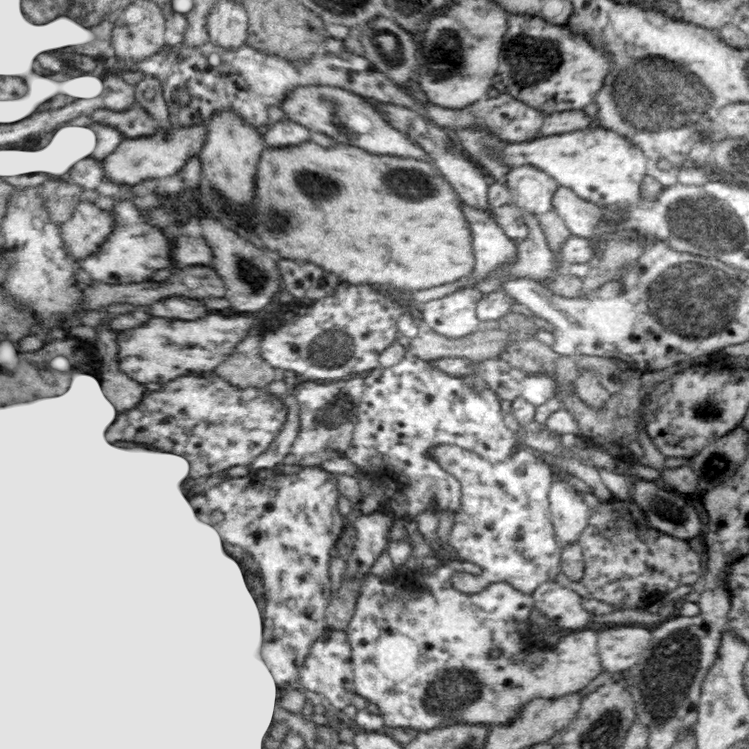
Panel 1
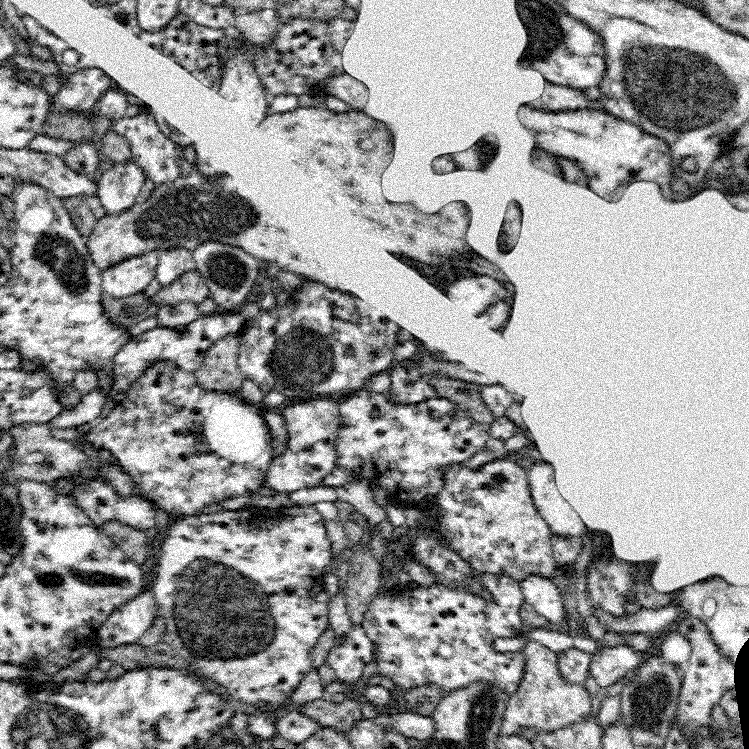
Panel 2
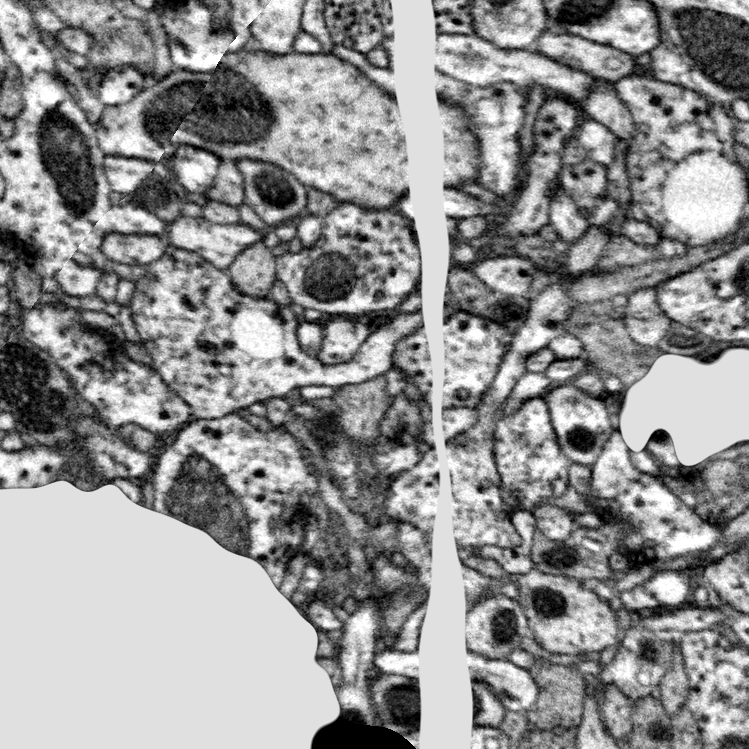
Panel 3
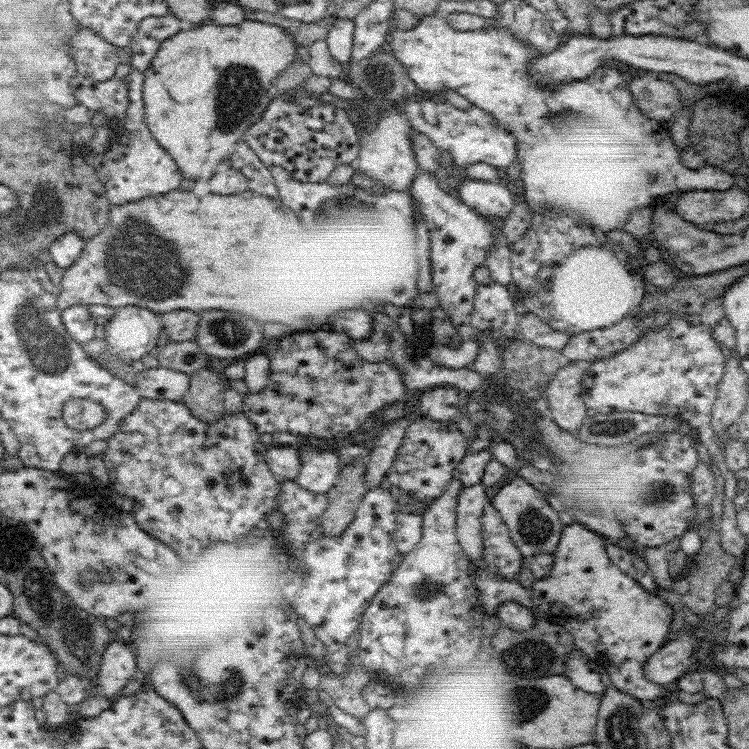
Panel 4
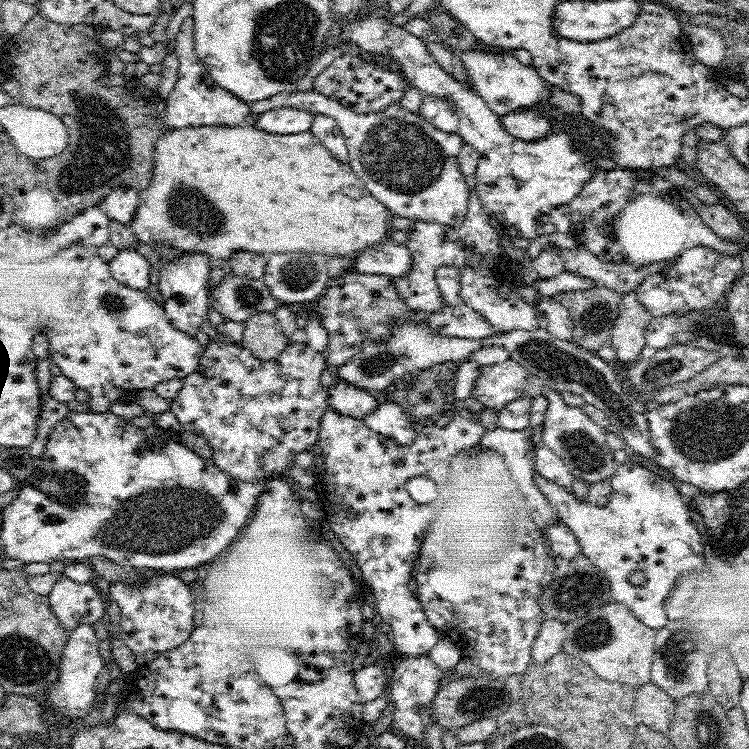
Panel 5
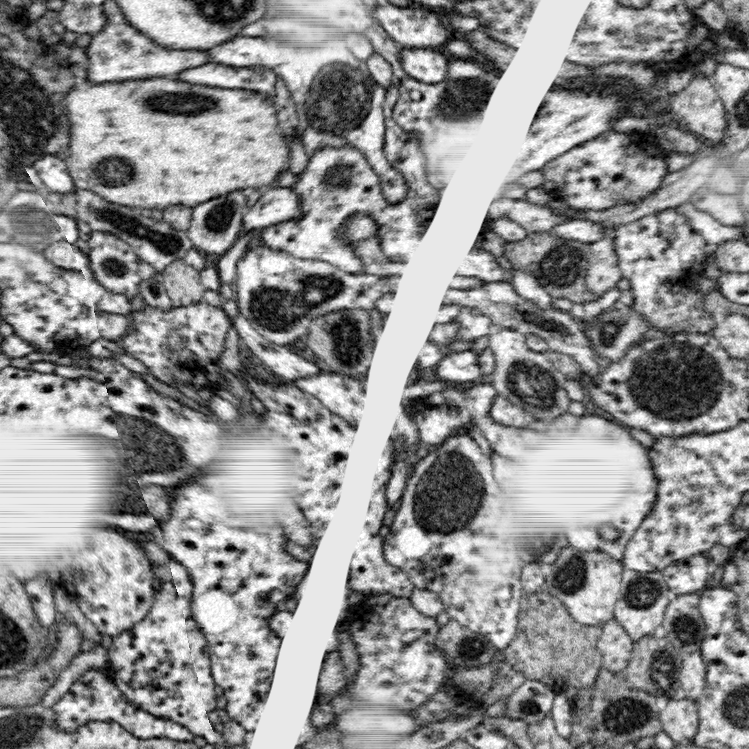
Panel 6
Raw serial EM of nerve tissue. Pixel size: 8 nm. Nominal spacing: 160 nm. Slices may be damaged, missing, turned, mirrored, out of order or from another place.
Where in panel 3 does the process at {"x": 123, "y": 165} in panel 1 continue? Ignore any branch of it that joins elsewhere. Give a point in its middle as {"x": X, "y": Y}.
{"x": 121, "y": 85}

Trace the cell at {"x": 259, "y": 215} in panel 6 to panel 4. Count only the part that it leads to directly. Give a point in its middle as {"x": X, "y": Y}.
{"x": 358, "y": 323}

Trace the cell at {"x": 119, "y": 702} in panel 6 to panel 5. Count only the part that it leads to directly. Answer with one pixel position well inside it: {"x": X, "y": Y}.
{"x": 131, "y": 733}

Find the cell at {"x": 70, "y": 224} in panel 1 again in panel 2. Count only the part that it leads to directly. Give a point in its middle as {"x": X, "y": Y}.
{"x": 364, "y": 183}

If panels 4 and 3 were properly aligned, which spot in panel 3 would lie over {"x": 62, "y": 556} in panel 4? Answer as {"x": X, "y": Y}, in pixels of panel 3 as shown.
{"x": 84, "y": 388}

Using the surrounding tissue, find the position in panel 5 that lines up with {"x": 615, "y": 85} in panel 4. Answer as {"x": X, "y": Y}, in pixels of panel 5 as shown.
{"x": 667, "y": 22}

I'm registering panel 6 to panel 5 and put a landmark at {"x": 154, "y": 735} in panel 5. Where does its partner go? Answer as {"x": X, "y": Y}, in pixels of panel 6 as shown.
{"x": 116, "y": 715}

